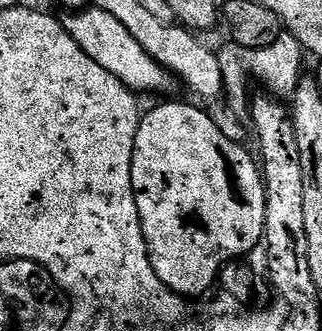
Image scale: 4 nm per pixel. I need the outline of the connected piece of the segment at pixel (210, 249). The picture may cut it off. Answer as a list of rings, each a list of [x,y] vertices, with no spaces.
[[[162,103],[154,107],[150,112],[143,114],[138,120],[138,132],[134,142],[132,153],[132,189],[136,197],[136,209],[142,222],[144,241],[148,249],[148,257],[156,277],[164,281],[164,285],[170,287],[177,295],[187,297],[202,297],[210,286],[219,282],[222,268],[231,261],[241,260],[254,246],[263,242],[266,234],[266,181],[262,177],[262,169],[259,160],[253,154],[249,155],[234,139],[229,139],[218,128],[218,123],[206,111],[193,107],[190,103]]]

